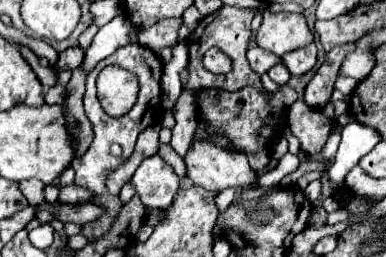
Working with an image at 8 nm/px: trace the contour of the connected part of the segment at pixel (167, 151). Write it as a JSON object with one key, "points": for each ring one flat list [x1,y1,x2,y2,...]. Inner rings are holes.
{"points":[[160,144,158,156,174,168,174,172,178,174,178,178,184,178,184,176,186,176,186,166,184,166,184,160,182,160,182,158,174,152,174,148,172,148,170,144]]}

